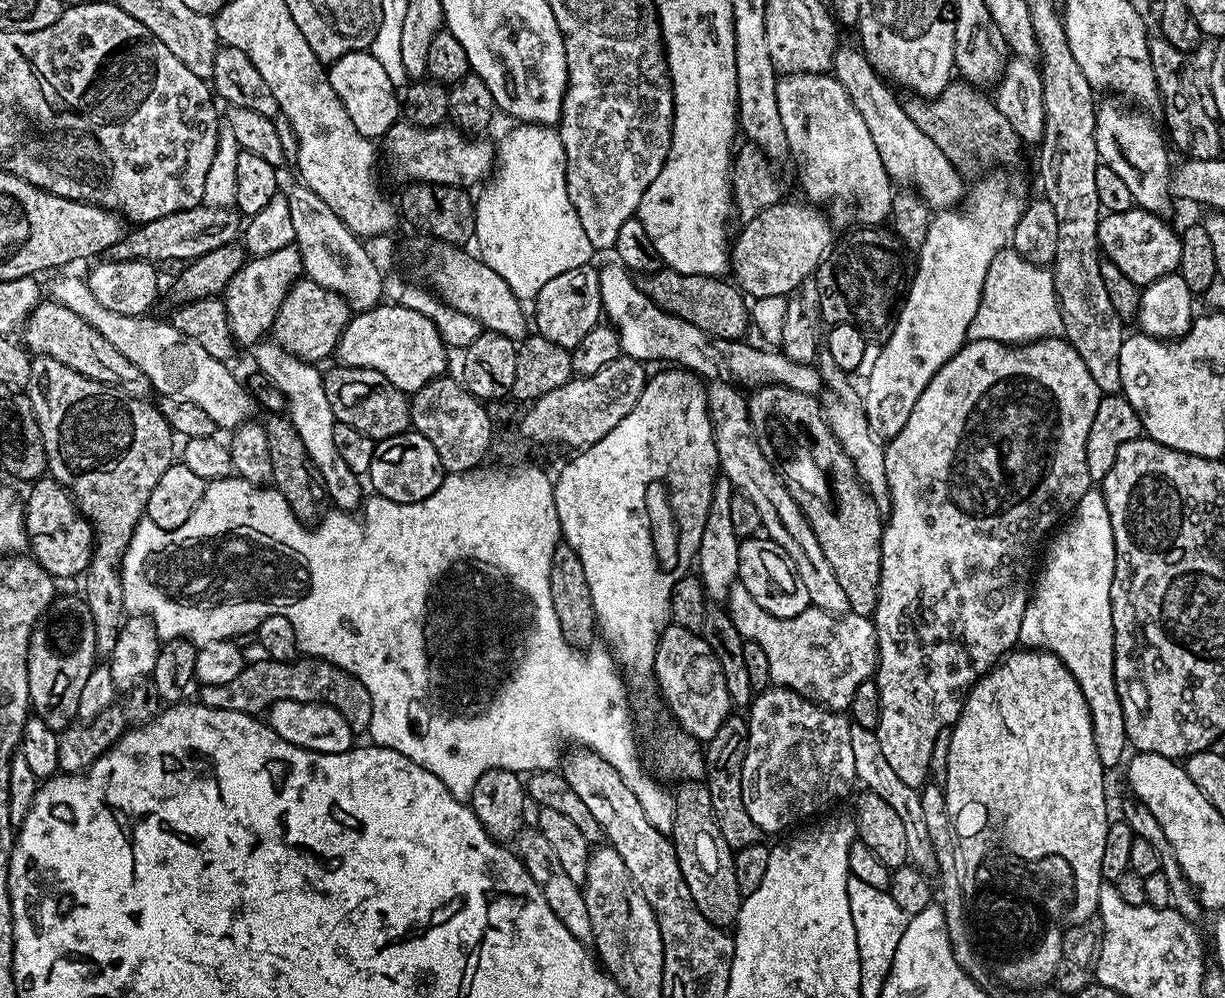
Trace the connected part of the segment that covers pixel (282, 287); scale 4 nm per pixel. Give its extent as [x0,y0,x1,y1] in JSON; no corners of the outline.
[222,246,303,345]

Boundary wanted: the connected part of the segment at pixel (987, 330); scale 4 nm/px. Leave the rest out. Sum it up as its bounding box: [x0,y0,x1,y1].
[968,246,1064,346]

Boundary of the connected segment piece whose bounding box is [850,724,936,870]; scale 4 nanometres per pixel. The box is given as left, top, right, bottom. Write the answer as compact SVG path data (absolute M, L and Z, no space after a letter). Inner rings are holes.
M852 724L850 730L850 746L854 750L854 770L856 779L867 791L878 794L898 813L902 818L902 826L906 830L906 846L908 847L908 859L915 867L921 870L936 868L936 856L932 853L930 834L926 830L926 818L922 815L922 802L917 789L906 786L898 774L894 774L890 762L886 762L886 754L882 754L882 742L878 742L875 731L871 728L863 728Z

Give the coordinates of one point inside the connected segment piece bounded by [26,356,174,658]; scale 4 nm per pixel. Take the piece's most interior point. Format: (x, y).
(108, 448)

